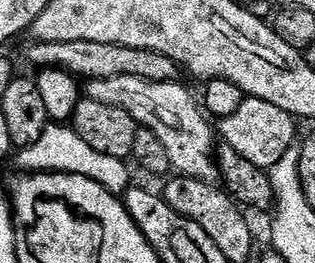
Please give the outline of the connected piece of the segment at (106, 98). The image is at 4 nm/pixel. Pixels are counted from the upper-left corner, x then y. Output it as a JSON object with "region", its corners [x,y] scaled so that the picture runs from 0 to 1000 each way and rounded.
{"region":[[[346,293],[286,304],[273,319],[270,361],[295,384],[321,384],[327,399],[371,399],[397,414],[397,430],[422,441],[444,483],[498,506],[511,551],[524,551],[524,582],[537,582],[546,654],[683,696],[695,681],[686,502],[670,502],[673,471],[622,365],[616,376],[575,319],[568,308],[489,316],[448,293]]]}

